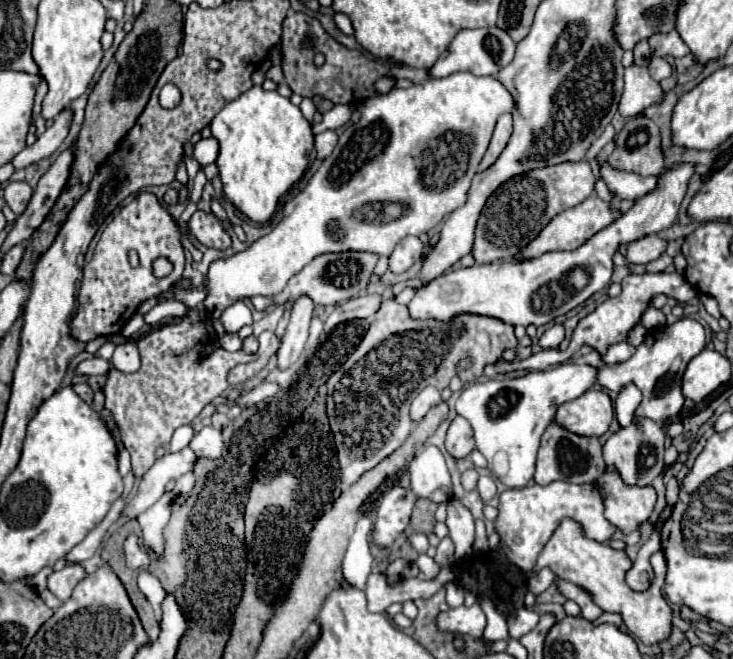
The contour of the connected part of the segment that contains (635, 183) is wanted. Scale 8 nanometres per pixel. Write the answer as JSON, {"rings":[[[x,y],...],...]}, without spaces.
{"rings":[[[607,161],[601,163],[601,179],[605,181],[605,185],[613,197],[631,199],[631,201],[653,191],[657,185],[657,177],[641,177],[635,173],[619,171],[619,169],[611,167]]]}

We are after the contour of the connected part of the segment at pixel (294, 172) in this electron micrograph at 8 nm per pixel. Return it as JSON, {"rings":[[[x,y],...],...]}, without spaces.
{"rings":[[[255,85],[231,103],[227,103],[211,121],[211,133],[219,143],[219,157],[217,169],[219,179],[223,183],[225,197],[251,221],[267,223],[275,213],[279,199],[301,179],[309,165],[309,153],[313,151],[313,133],[309,121],[303,117],[301,109],[295,107],[287,97],[281,97],[277,91],[265,91],[263,87]]]}

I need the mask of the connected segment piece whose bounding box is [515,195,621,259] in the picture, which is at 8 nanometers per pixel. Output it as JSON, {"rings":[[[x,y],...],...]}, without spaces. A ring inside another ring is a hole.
{"rings":[[[591,195],[585,201],[581,201],[579,205],[565,209],[559,215],[555,215],[555,219],[551,219],[551,223],[547,223],[547,227],[543,227],[543,231],[527,247],[523,247],[523,251],[519,251],[519,255],[515,255],[515,259],[535,259],[535,257],[549,253],[549,251],[573,251],[573,249],[581,247],[597,231],[601,231],[609,223],[613,223],[619,215],[621,213],[613,205],[607,205],[597,195],[595,197]]]}

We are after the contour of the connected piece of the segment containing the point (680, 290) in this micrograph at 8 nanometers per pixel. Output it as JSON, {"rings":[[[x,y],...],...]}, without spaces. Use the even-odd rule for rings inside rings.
{"rings":[[[645,273],[645,275],[627,275],[623,281],[621,281],[621,293],[617,297],[609,297],[607,301],[603,301],[593,313],[589,313],[587,317],[583,317],[573,335],[571,335],[571,341],[569,341],[569,347],[567,347],[567,355],[573,355],[575,351],[581,349],[581,345],[591,345],[593,349],[597,351],[605,351],[611,343],[619,343],[619,341],[625,341],[627,339],[627,333],[639,323],[643,311],[649,307],[651,299],[659,293],[667,295],[667,297],[673,297],[677,299],[679,303],[687,303],[691,301],[697,291],[695,287],[691,287],[687,283],[687,279],[679,273]]]}

